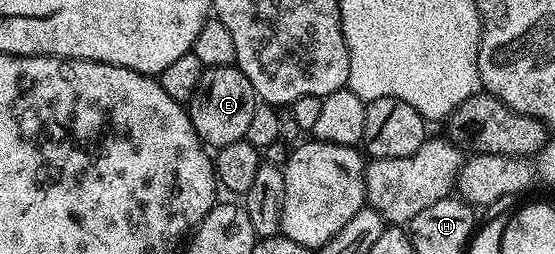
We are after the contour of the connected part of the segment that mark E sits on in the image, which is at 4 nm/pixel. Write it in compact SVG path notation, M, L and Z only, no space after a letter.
M231 65L204 69L202 80L187 109L199 139L204 145L218 150L246 137L256 103L257 97L252 83L243 71L236 65Z

